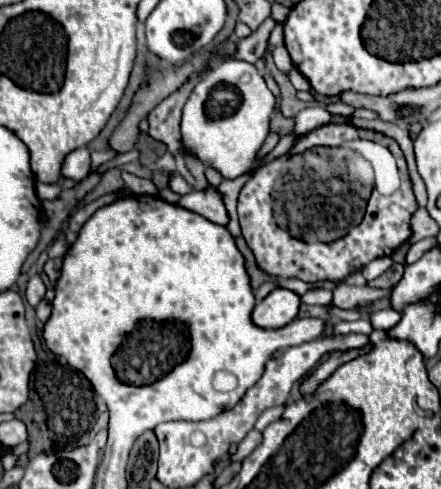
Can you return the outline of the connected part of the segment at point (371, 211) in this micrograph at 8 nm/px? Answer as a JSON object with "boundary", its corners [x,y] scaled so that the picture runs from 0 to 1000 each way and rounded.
{"boundary":[[[855,274],[855,278],[864,278],[864,294],[878,299],[882,311],[900,327],[905,356],[909,356],[909,384],[905,393],[887,401],[868,401],[846,384],[846,397],[832,413],[828,446],[819,450],[819,458],[800,466],[791,483],[778,483],[773,491],[760,491],[755,499],[687,495],[669,483],[655,483],[655,474],[646,474],[642,466],[624,458],[624,442],[615,425],[615,389],[649,321],[642,319],[599,337],[560,368],[560,376],[546,384],[546,397],[542,397],[537,434],[542,434],[551,487],[560,503],[574,511],[583,544],[596,556],[615,564],[633,564],[633,569],[678,569],[687,577],[710,577],[710,581],[714,577],[778,577],[791,560],[814,556],[841,532],[864,528],[864,524],[887,524],[914,495],[923,495],[923,487],[932,483],[927,450],[932,450],[932,438],[946,429],[946,413],[941,413],[932,372],[923,360],[923,335],[918,335],[914,311],[905,307],[891,282],[873,274]]]}

